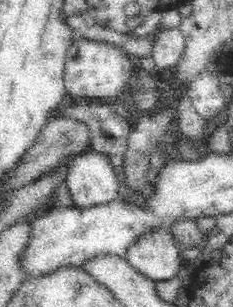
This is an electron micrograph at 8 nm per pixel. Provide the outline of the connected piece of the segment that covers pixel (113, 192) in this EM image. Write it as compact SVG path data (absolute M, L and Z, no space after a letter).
M94 149L68 165L64 183L74 208L88 209L120 197L116 174L108 158Z

